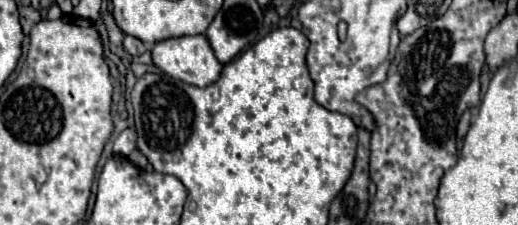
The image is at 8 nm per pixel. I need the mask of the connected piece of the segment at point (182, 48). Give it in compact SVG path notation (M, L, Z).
M203 34L157 42L151 58L161 72L193 86L209 86L219 78L223 68Z

